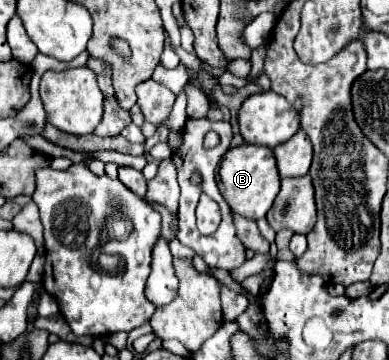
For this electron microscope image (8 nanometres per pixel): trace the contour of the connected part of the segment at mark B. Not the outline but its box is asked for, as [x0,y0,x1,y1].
[219,143,279,221]

